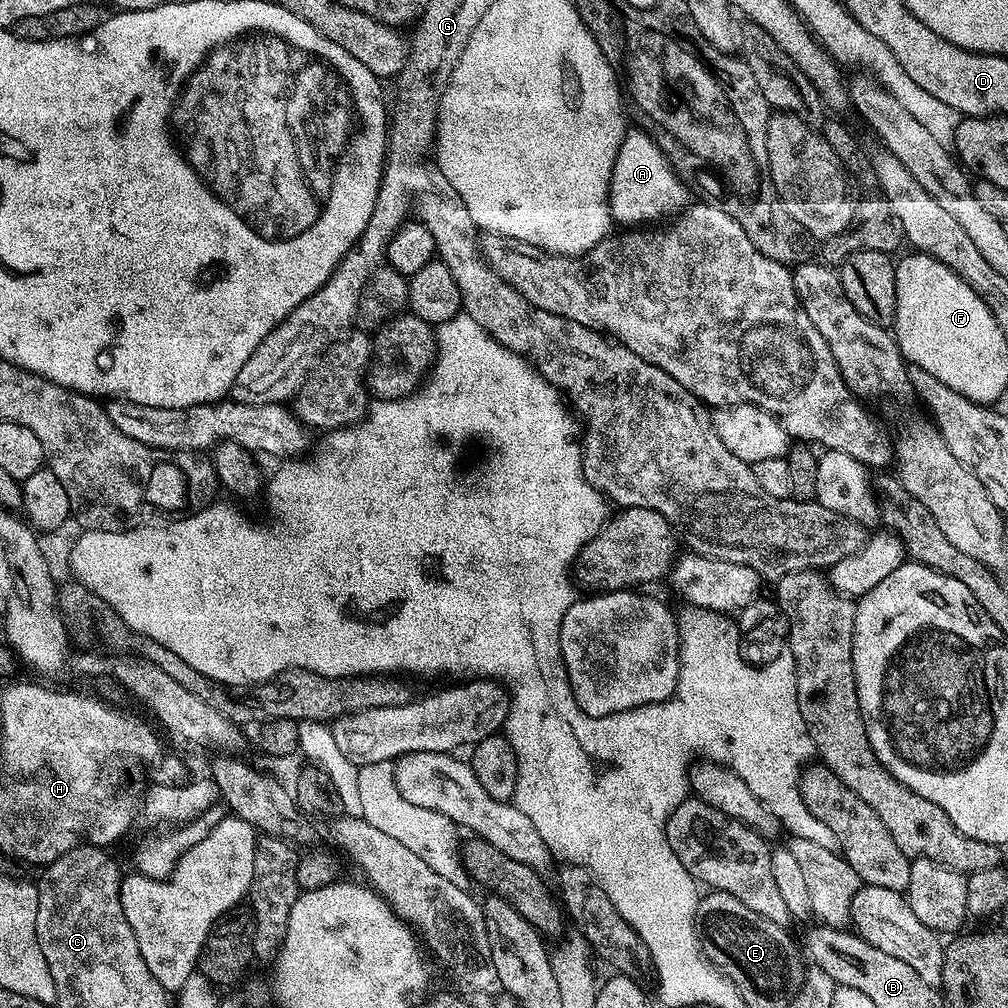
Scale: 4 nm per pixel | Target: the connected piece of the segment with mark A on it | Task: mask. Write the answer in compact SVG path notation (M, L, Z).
M625 131L608 187L608 206L612 210L613 221L620 226L644 226L649 222L663 221L660 220L663 216L671 217L689 203L688 195L689 189L677 176L651 135L647 131Z

